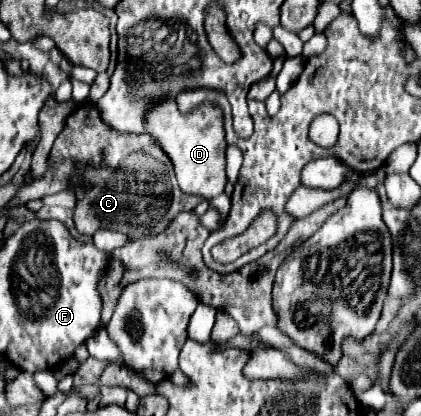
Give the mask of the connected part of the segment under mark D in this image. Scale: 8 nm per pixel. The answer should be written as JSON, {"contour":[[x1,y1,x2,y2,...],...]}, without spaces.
{"contour":[[172,98,164,100,164,104,156,106,148,116,148,134,156,136,164,152,174,162,174,172,184,194,198,194,206,200,216,198,224,192,226,186,226,140,222,126,222,112,214,104,204,104,192,114,184,116,178,112,176,102]]}

